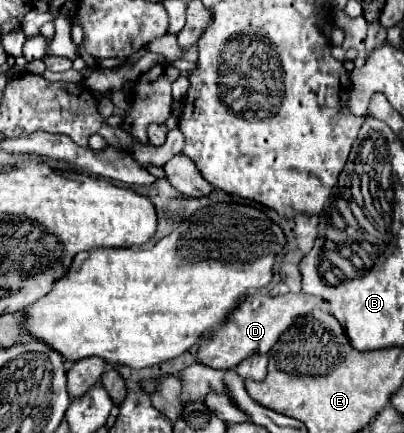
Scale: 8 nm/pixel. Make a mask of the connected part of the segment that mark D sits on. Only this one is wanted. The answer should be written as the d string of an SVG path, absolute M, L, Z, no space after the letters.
M256 291L254 295L246 297L244 303L240 303L240 307L212 335L210 341L200 345L198 361L212 369L234 369L236 365L240 365L240 361L256 353L266 355L272 349L272 345L280 339L280 333L284 333L284 329L288 329L288 325L292 325L296 317L302 317L302 313L312 313L312 309L328 311L328 303L308 293L286 293L272 297L268 291Z

